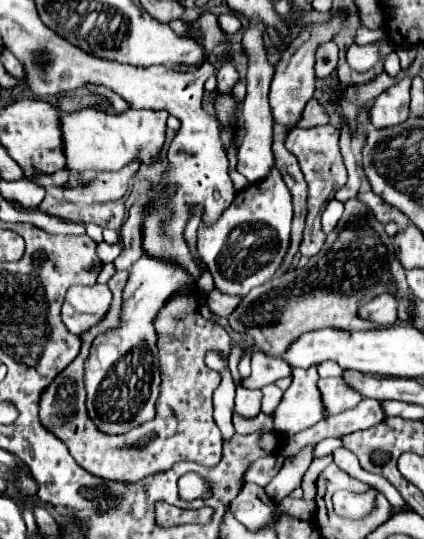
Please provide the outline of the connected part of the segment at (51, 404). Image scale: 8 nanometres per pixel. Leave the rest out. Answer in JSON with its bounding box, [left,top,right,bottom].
[40,270,230,482]

